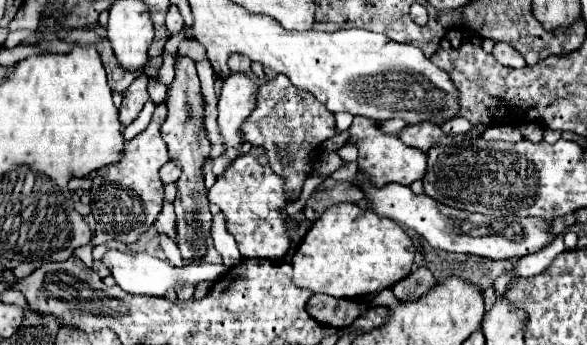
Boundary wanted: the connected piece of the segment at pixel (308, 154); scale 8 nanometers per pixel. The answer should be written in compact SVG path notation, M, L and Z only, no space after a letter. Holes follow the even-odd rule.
M277 75L275 79L261 85L261 93L257 99L257 107L251 117L241 125L243 141L251 145L261 145L269 157L269 165L273 173L285 177L285 194L289 202L294 202L301 197L301 189L305 179L313 173L311 161L319 153L319 145L335 135L335 117L321 105L309 91L299 91L291 85L285 75ZM279 149L293 149L293 163L283 165L277 161Z

